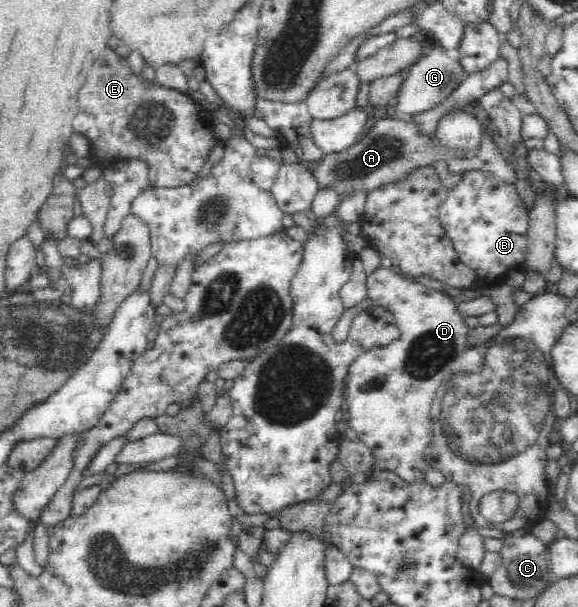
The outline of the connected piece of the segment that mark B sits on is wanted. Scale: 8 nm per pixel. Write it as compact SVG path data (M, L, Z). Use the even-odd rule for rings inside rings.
M487 170L467 171L463 180L448 190L447 198L439 205L438 219L459 261L474 271L479 280L497 280L511 271L512 267L523 266L526 262L528 209L515 183L507 182Z

